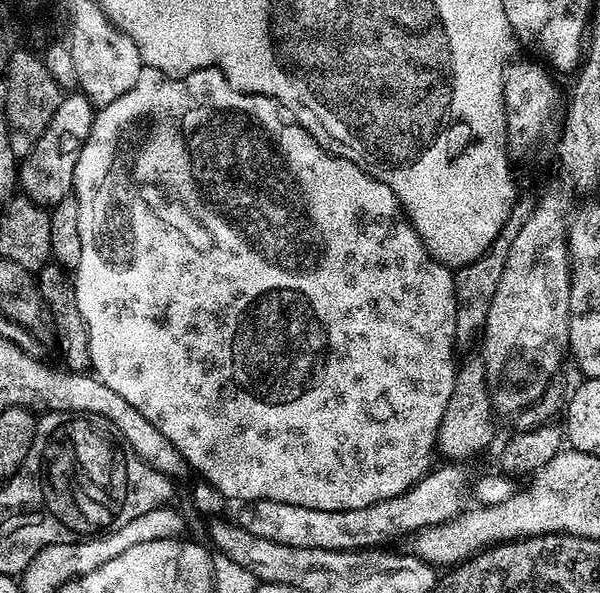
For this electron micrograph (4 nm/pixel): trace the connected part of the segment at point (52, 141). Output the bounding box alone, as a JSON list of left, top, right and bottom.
[16,90,95,206]

